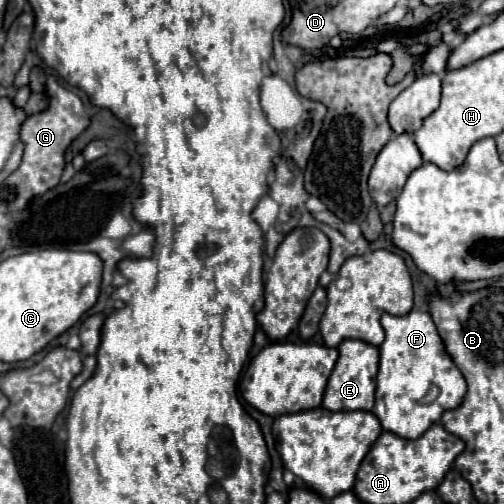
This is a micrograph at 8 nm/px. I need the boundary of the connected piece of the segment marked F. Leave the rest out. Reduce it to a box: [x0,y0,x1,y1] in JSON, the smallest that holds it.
[371,311,467,439]

